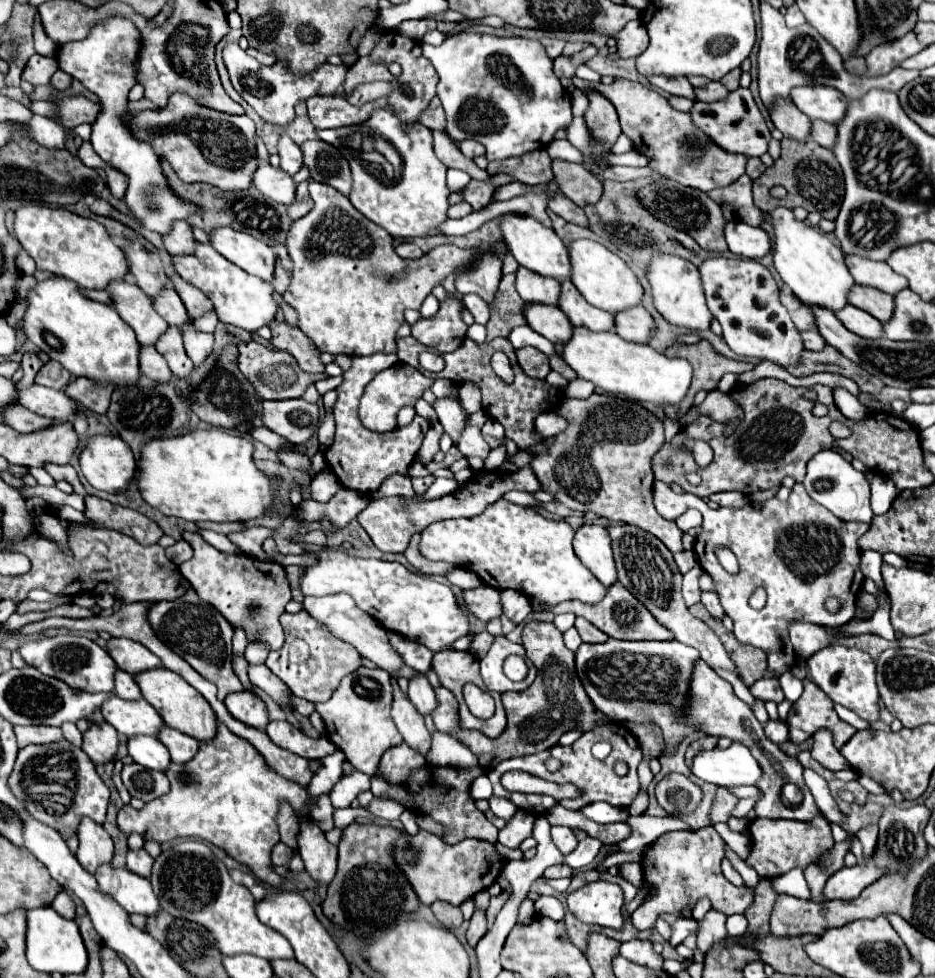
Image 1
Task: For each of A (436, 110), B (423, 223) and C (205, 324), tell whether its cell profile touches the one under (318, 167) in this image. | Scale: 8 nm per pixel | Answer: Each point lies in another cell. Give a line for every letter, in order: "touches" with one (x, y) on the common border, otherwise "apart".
A: apart
B: touches (343, 157)
C: apart

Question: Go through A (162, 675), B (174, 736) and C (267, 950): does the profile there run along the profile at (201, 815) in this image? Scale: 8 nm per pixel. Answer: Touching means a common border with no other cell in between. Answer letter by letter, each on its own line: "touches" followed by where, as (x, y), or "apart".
A: touches (214, 733)
B: touches (188, 759)
C: touches (192, 838)

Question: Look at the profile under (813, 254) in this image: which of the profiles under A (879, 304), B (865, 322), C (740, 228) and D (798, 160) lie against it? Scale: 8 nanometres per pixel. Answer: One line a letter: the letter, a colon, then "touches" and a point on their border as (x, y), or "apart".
A: touches (847, 292)
B: touches (841, 307)
C: touches (771, 245)
D: touches (778, 205)

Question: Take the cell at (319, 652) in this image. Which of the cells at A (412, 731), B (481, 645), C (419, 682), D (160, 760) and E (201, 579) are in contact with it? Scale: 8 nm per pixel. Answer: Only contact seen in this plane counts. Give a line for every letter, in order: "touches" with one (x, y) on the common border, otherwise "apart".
A: apart
B: apart
C: apart
D: apart
E: touches (282, 630)

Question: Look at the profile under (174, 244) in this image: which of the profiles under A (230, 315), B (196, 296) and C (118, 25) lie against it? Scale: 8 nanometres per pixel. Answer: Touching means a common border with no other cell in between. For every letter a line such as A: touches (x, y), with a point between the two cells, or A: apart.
A: touches (184, 253)
B: apart
C: touches (172, 223)

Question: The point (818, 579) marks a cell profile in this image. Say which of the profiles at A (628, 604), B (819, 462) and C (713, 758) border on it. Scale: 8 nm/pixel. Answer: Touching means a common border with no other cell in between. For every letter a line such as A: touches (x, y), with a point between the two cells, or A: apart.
A: apart
B: touches (827, 508)
C: apart

